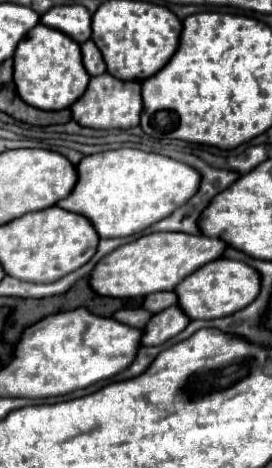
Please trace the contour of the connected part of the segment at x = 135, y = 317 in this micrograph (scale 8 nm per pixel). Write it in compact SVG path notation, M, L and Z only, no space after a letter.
M121 309L113 315L113 319L129 325L133 329L141 329L141 327L145 327L145 321L151 319L151 313L145 309Z

